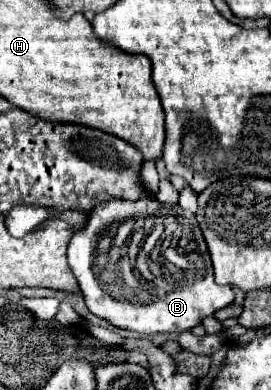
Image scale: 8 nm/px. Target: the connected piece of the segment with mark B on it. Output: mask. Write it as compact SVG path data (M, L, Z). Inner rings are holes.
M142 198L136 202L110 200L98 204L96 210L90 212L88 226L70 240L68 264L80 284L86 306L92 314L108 320L116 328L134 330L140 334L172 334L192 330L204 318L234 302L232 288L218 286L214 282L210 254L206 250L206 242L202 238L196 216L190 210L180 208L178 204L166 206L154 198ZM124 224L126 234L118 234L118 228ZM142 262L146 262L146 268L152 276L138 270L138 266L144 266Z

